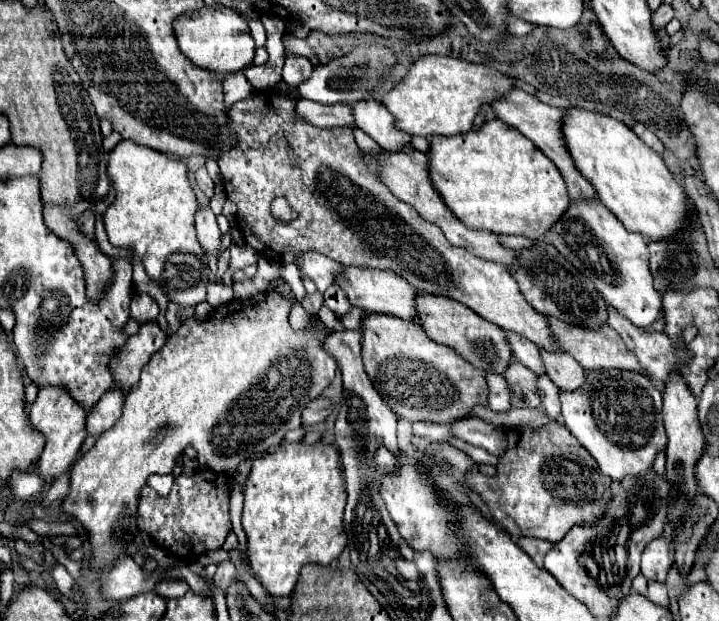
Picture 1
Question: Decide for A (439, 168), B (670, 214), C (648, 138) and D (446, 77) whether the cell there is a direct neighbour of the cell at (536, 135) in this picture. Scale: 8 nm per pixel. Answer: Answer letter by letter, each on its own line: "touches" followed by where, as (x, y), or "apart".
A: touches (541, 151)
B: touches (571, 160)
C: apart
D: touches (501, 94)

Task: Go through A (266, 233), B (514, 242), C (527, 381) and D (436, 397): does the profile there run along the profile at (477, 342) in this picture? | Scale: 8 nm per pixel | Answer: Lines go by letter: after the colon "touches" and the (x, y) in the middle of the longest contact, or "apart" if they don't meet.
A: touches (466, 306)
B: apart
C: touches (507, 366)
D: touches (448, 347)

